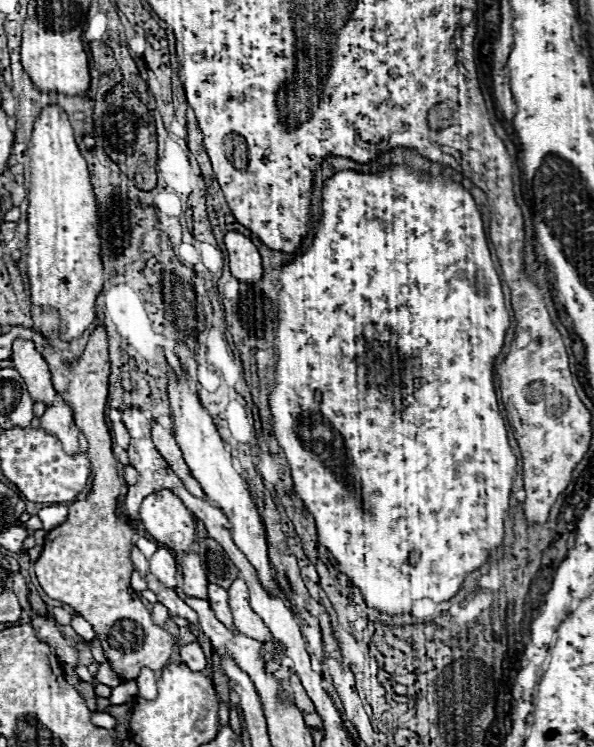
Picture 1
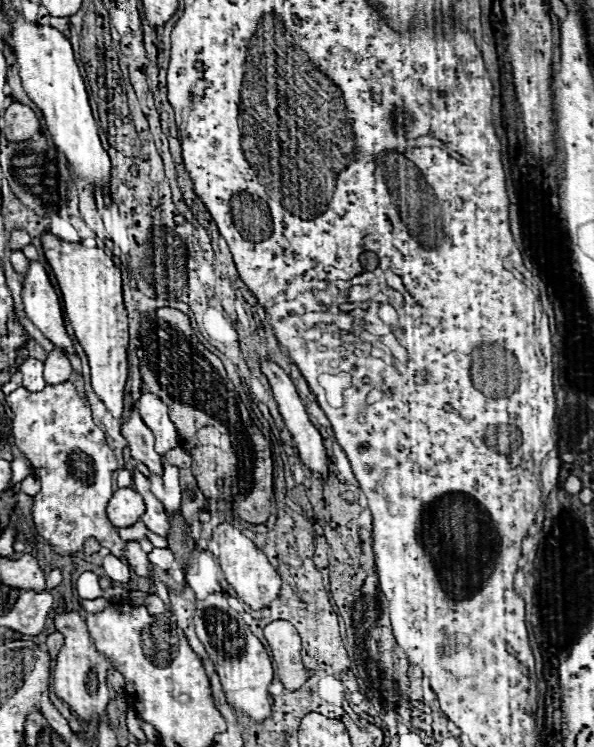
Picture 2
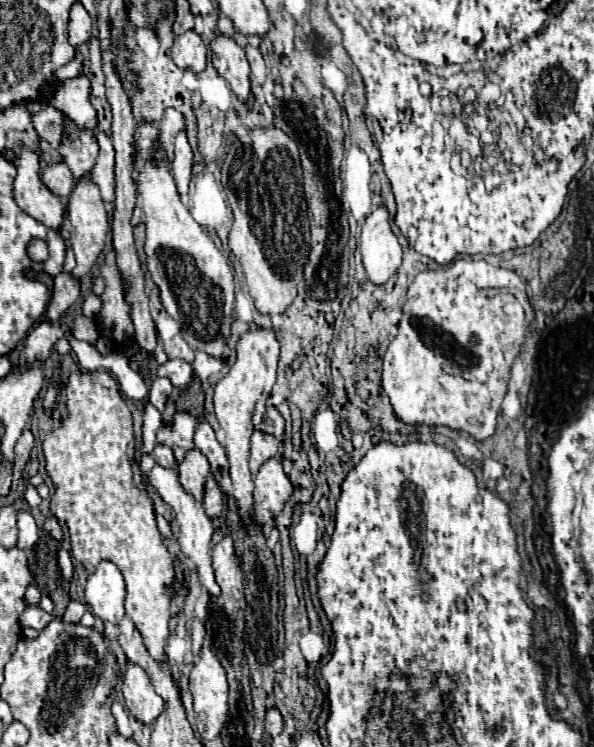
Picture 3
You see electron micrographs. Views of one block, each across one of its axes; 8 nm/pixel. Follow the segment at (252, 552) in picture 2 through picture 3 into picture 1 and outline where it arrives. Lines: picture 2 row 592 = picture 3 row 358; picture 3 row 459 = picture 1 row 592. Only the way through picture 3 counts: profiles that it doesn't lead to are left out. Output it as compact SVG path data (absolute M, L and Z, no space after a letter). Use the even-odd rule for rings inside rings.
M236 578L234 584L228 588L230 594L230 610L232 610L232 618L234 618L234 626L238 628L238 632L258 640L258 642L266 642L272 640L270 630L266 628L266 624L262 622L262 618L250 608L248 604L248 588L246 582L242 578Z

